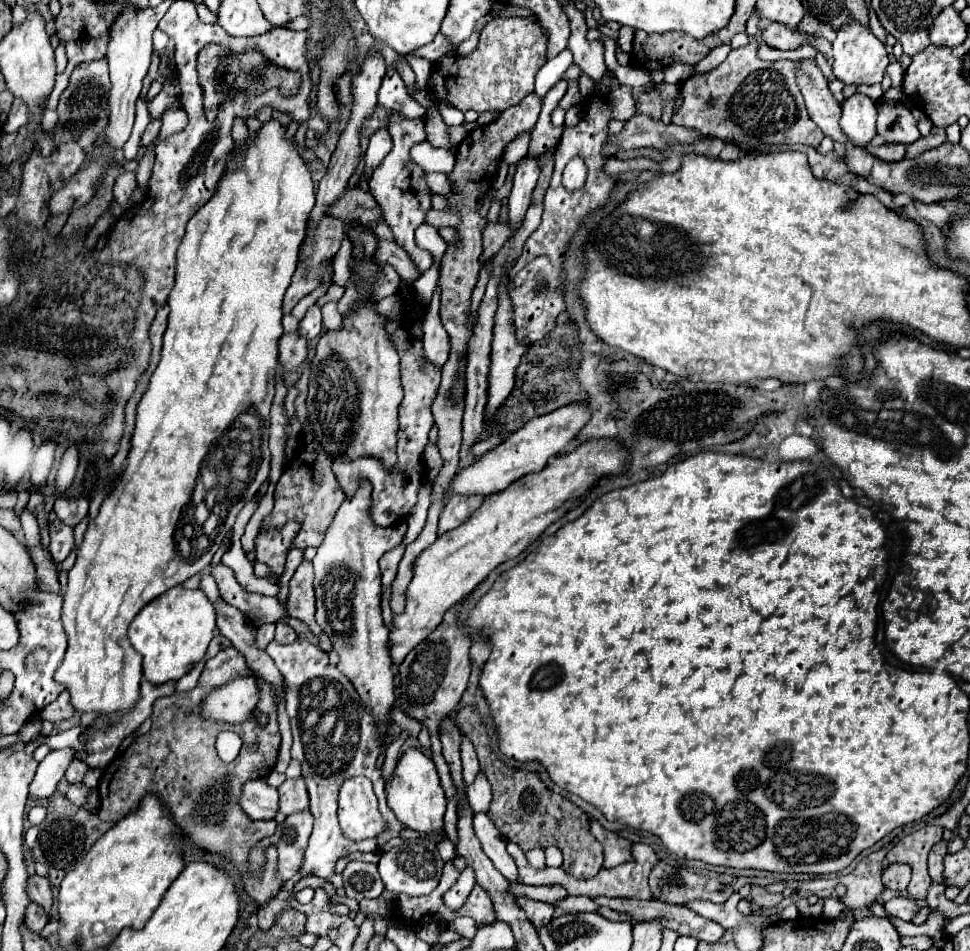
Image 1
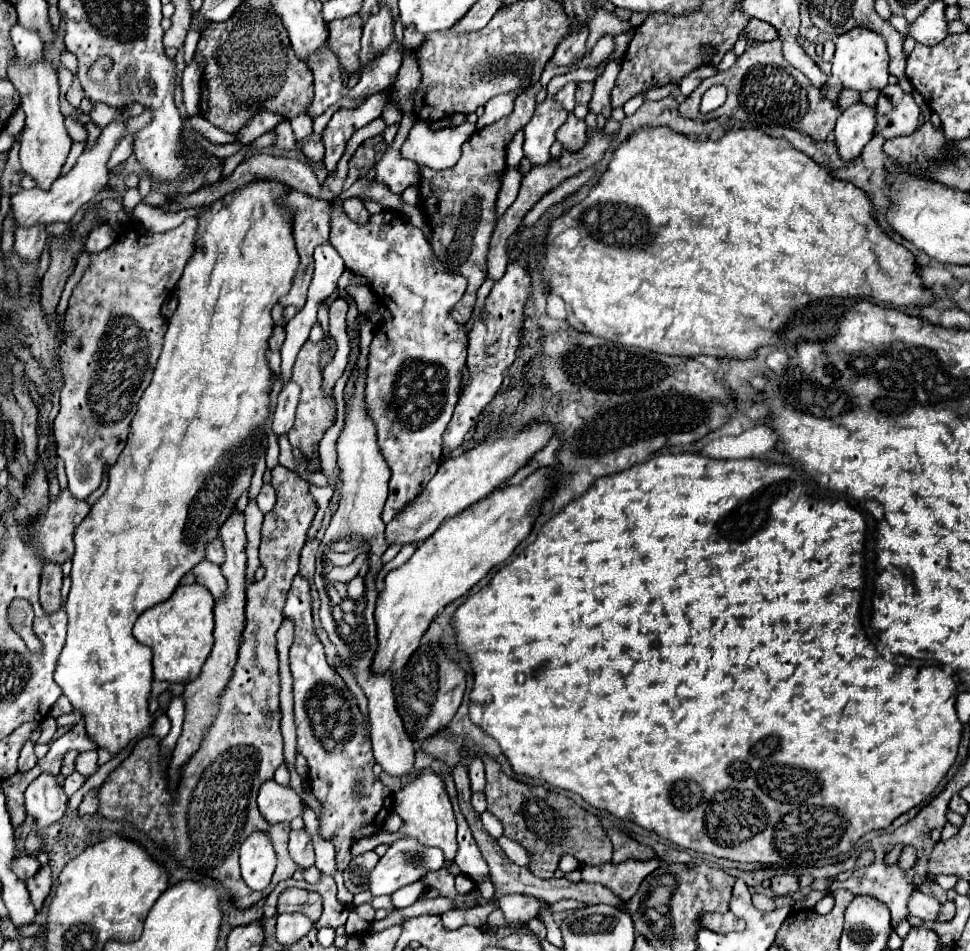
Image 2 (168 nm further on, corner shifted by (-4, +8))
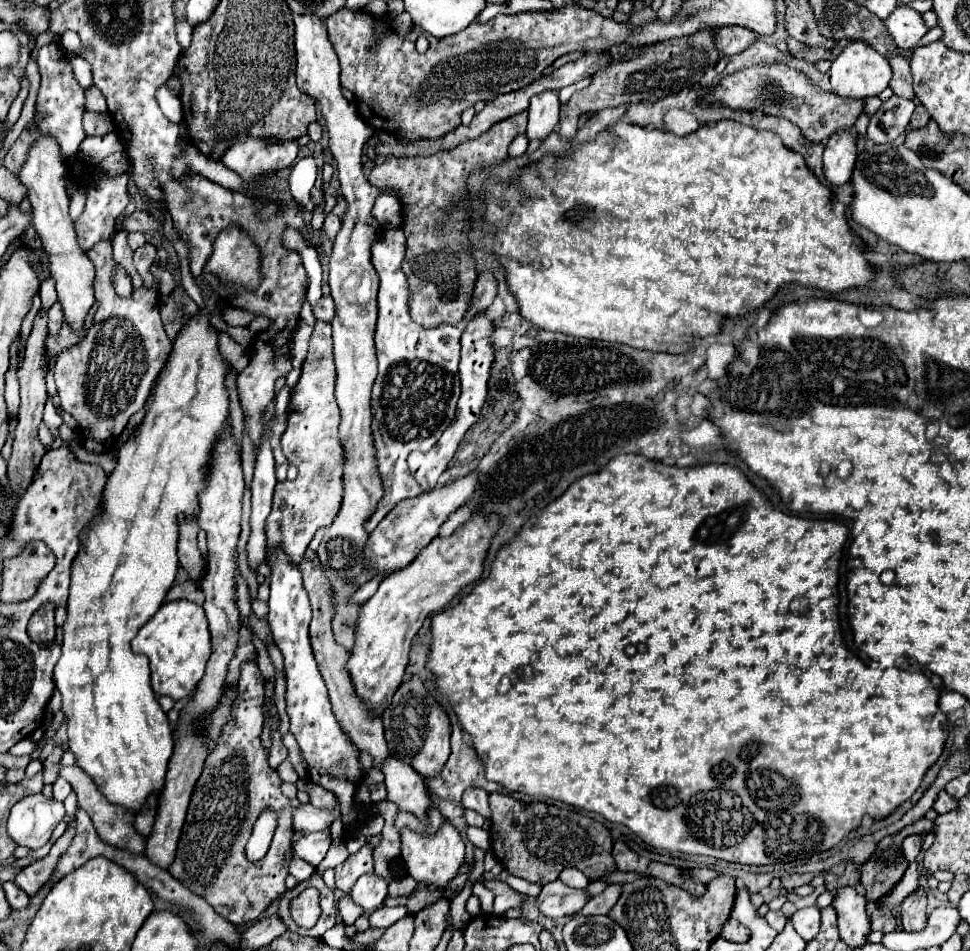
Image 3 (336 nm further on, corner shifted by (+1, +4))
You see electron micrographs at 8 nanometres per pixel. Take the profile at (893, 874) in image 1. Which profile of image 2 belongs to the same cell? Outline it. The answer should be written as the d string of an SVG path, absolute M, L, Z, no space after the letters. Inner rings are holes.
M908 844L908 846L904 846L904 850L902 850L902 854L900 854L898 866L904 868L904 870L910 870L910 868L914 866L914 862L916 862L916 848Z

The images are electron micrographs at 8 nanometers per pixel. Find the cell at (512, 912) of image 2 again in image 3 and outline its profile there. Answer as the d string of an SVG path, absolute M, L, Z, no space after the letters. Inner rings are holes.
M557 879L543 886L541 894L535 900L535 906L547 918L563 918L577 914L587 904L587 900L589 898L583 890L573 890Z

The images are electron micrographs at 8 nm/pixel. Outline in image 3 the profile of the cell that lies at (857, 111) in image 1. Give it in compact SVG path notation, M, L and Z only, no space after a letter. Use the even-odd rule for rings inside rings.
M845 128L843 132L833 132L823 156L825 178L835 186L849 182L857 158L857 134L851 128Z

